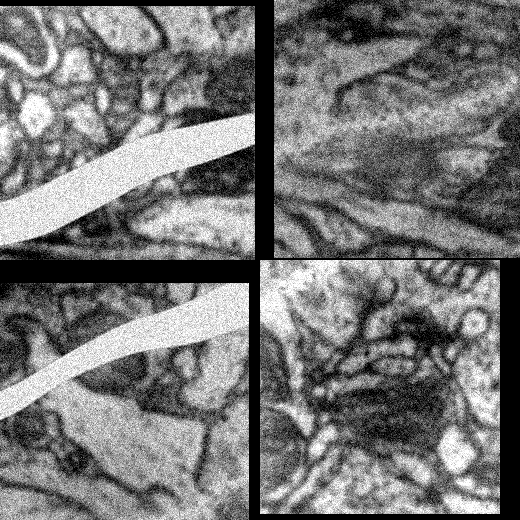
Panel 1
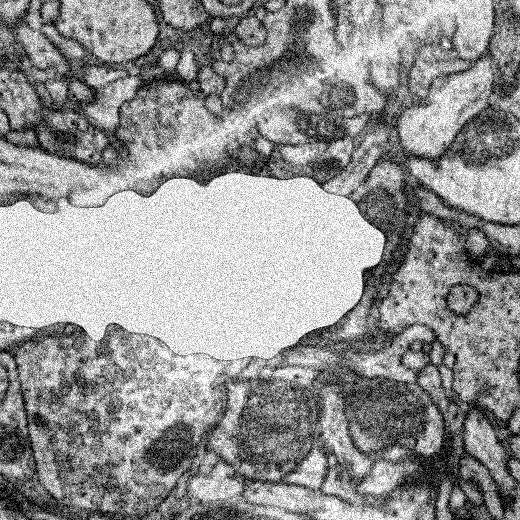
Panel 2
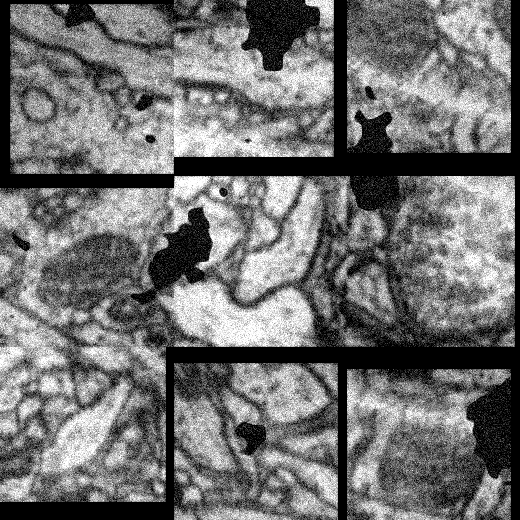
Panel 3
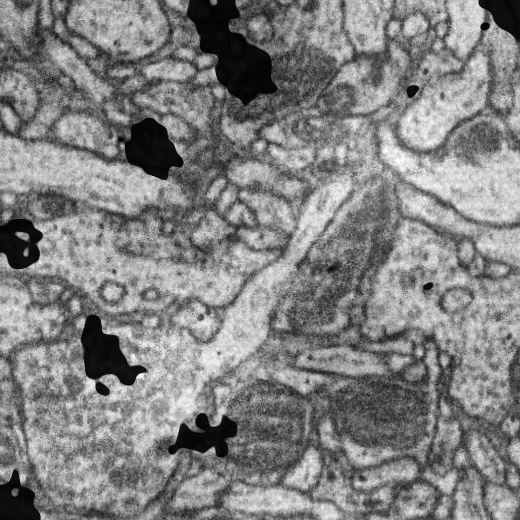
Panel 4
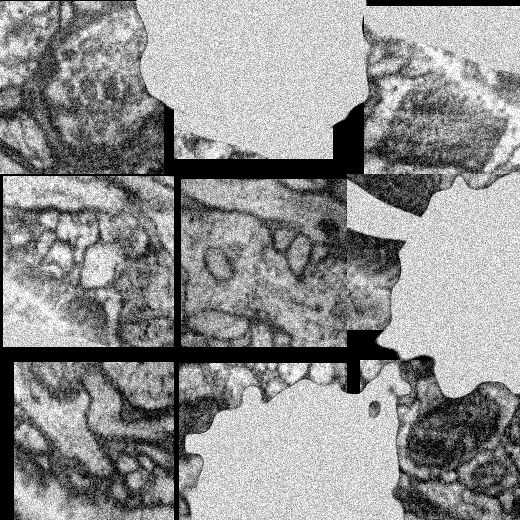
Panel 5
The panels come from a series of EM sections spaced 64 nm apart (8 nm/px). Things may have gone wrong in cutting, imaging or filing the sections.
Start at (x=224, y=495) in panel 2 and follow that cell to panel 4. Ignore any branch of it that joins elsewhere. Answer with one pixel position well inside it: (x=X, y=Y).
(x=195, y=494)

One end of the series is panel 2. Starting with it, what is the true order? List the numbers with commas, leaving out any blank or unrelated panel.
2, 4, 3, 5, 1

